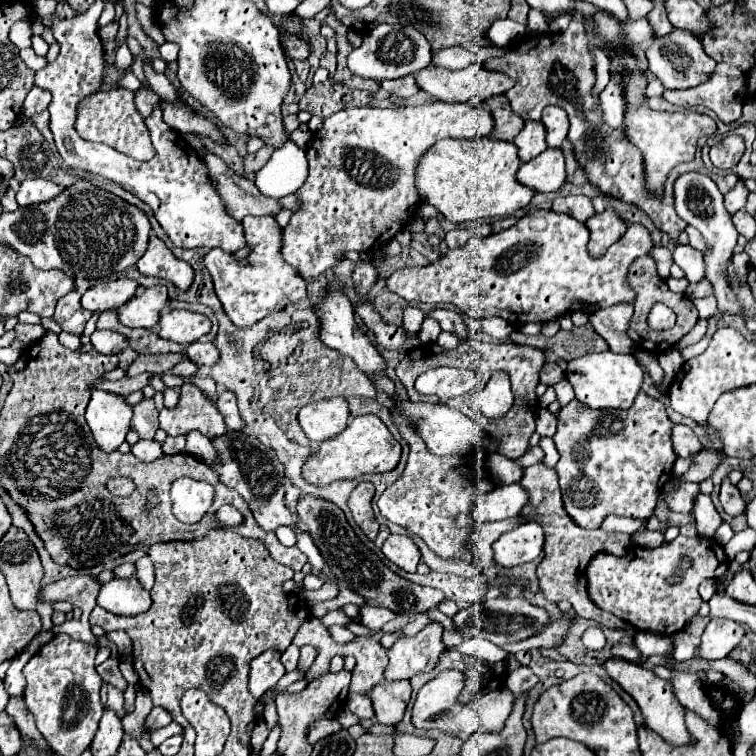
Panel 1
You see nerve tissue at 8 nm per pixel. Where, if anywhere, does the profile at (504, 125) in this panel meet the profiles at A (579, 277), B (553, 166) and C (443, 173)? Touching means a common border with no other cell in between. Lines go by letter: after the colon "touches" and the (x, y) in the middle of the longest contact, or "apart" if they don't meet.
A: apart
B: apart
C: touches (502, 139)

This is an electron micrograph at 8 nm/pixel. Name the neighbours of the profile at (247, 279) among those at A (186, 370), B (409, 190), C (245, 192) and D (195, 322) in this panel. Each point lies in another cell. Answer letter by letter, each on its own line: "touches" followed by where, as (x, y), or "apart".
A: apart
B: touches (287, 261)
C: touches (258, 215)
D: apart

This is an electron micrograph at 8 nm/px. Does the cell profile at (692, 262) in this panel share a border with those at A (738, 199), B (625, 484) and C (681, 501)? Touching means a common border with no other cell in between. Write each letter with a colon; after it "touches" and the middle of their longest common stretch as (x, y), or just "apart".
A: apart
B: apart
C: apart

